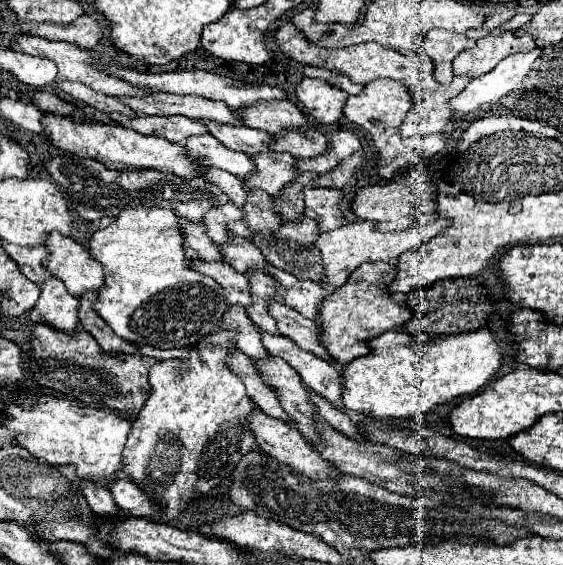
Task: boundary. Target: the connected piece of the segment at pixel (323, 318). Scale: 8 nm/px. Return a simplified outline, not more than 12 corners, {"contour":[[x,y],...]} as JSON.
{"contour":[[361,264],[323,298],[319,340],[337,364],[403,326],[387,288],[397,268]]}

